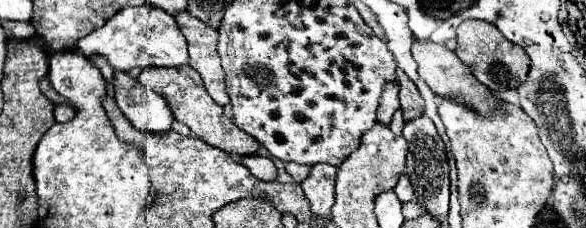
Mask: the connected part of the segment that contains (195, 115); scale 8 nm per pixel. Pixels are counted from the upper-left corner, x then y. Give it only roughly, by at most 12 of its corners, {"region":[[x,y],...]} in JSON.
{"region":[[190,65],[144,69],[138,81],[174,119],[228,155],[258,151],[206,93]]}

